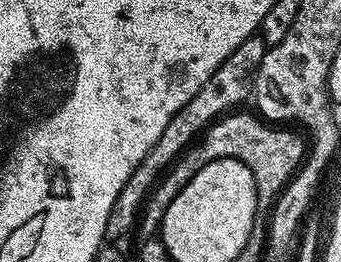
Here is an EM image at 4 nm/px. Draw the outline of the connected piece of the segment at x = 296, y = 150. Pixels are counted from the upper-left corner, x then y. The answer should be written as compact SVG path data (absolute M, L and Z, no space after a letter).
M232 111L212 122L204 130L202 136L195 143L185 148L182 156L163 174L168 185L176 181L176 185L186 187L188 173L192 169L197 172L202 167L214 163L218 159L238 159L250 167L250 175L254 175L256 188L256 203L260 207L275 205L281 191L288 186L295 176L306 155L306 141L288 127L277 127L259 116L251 117L244 111Z

